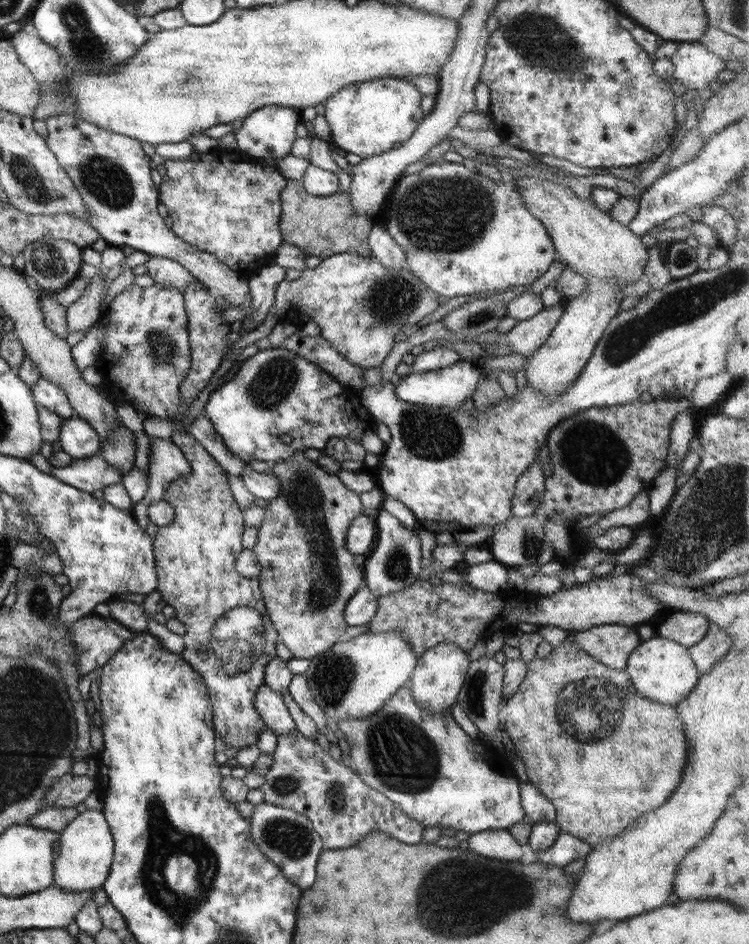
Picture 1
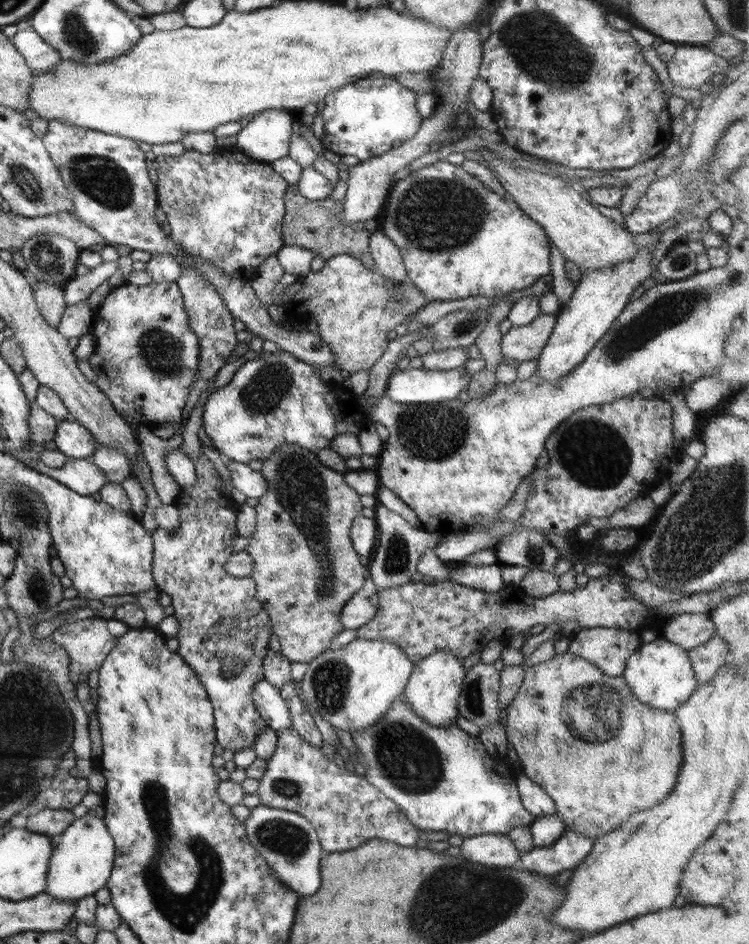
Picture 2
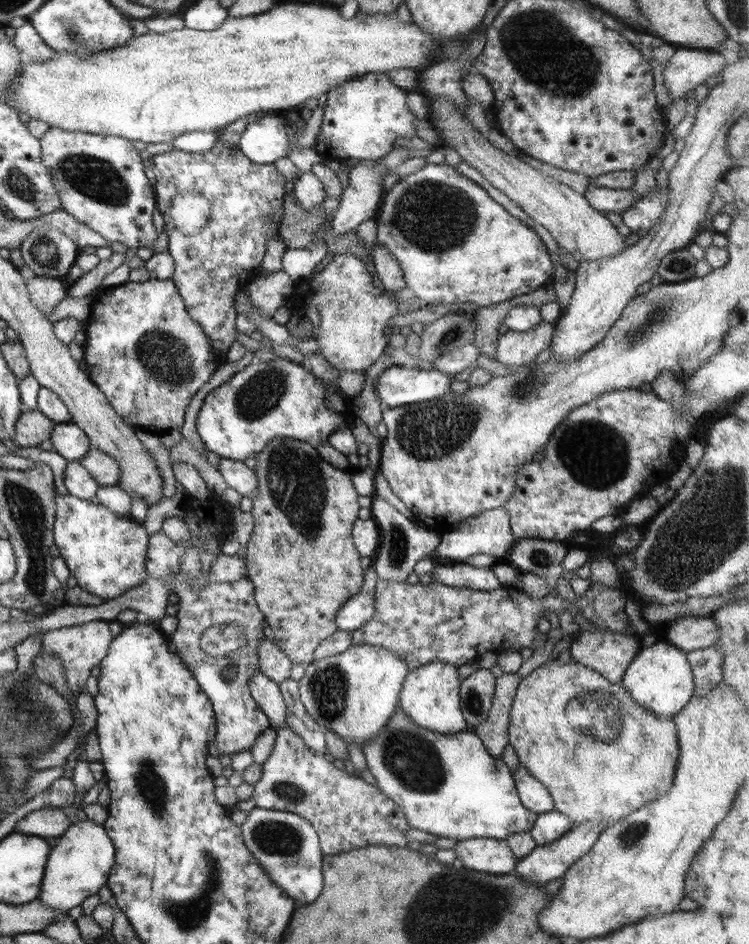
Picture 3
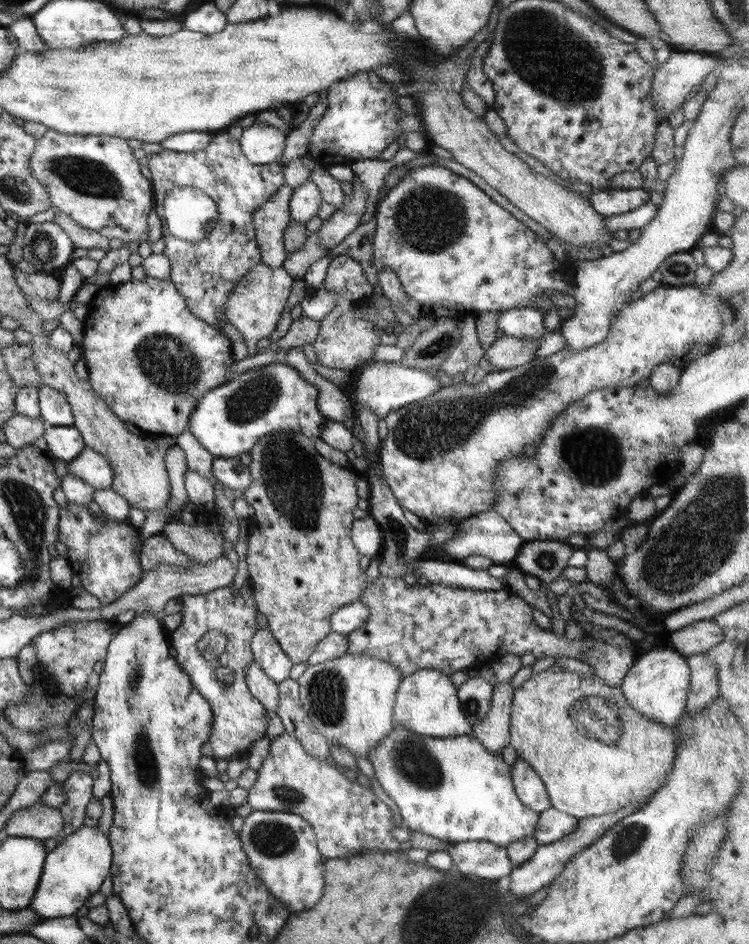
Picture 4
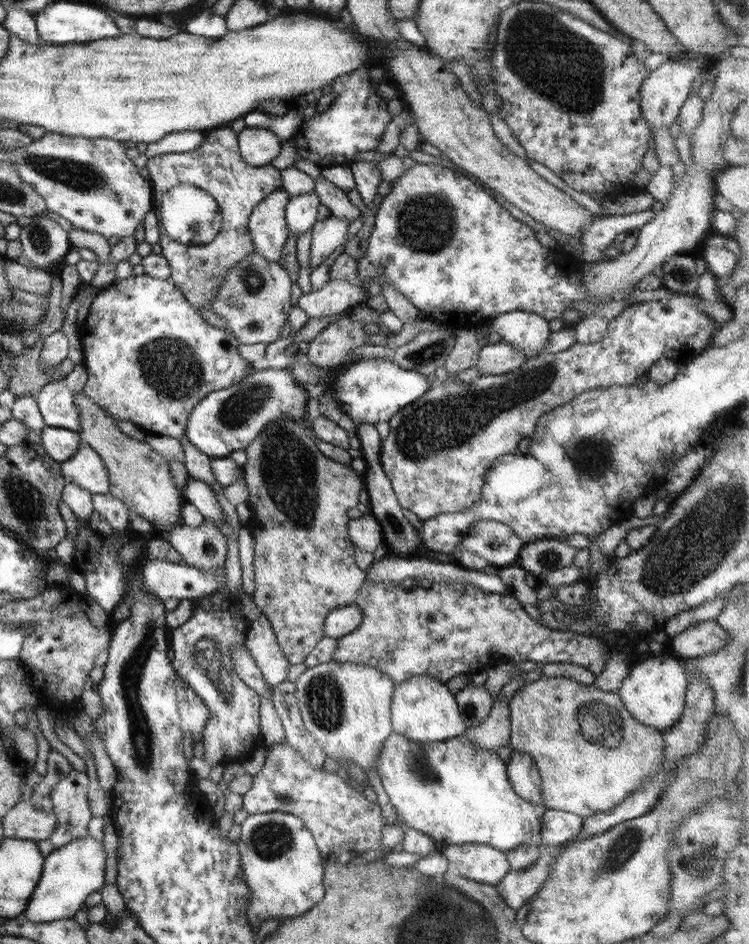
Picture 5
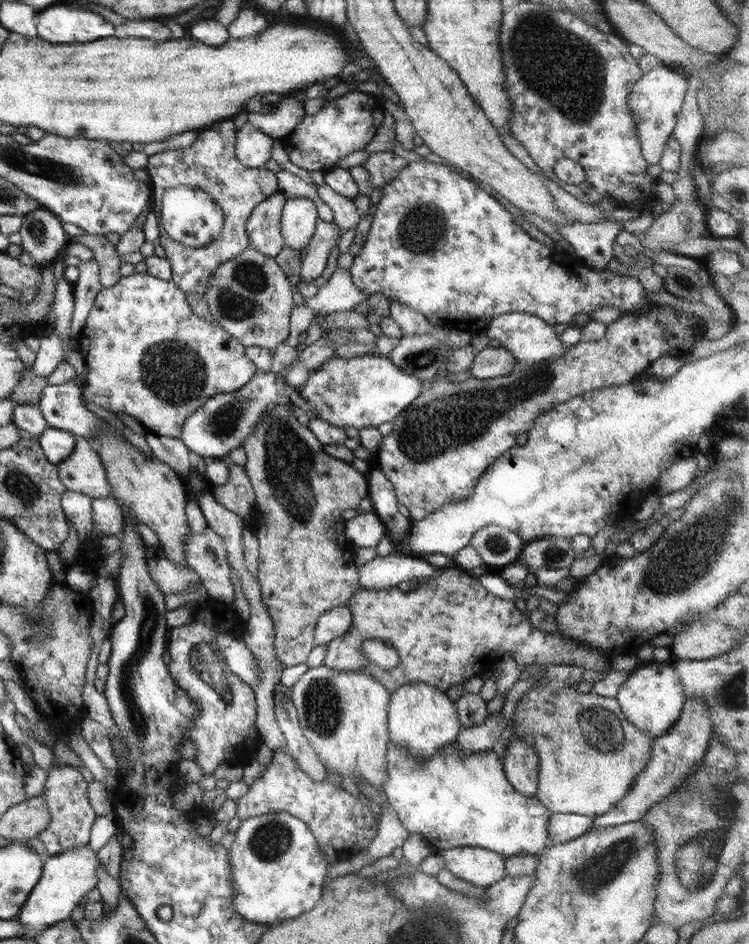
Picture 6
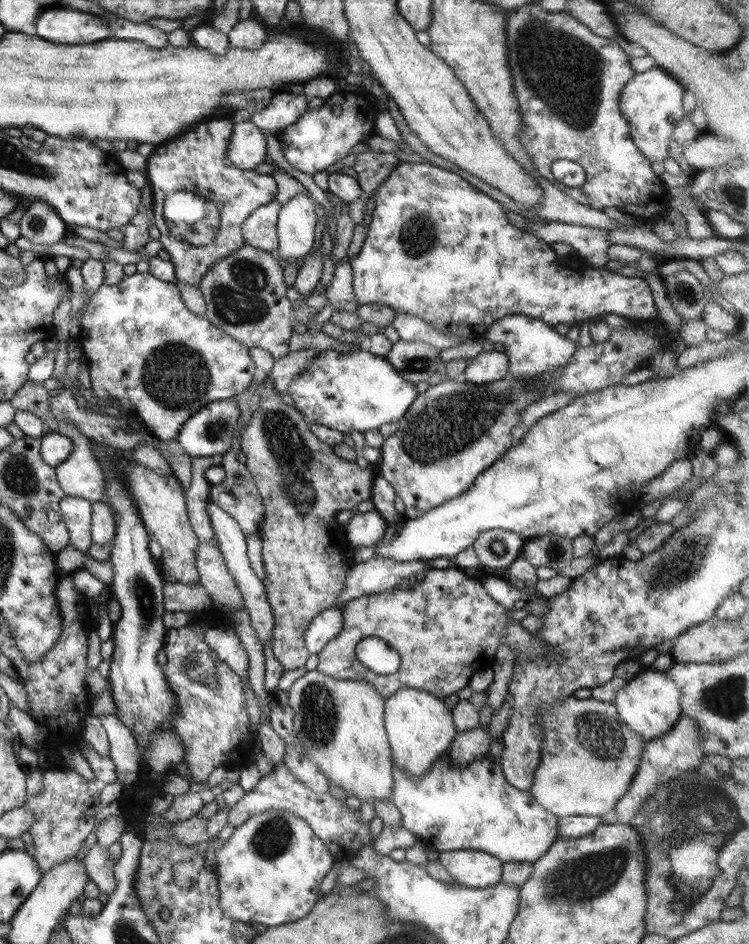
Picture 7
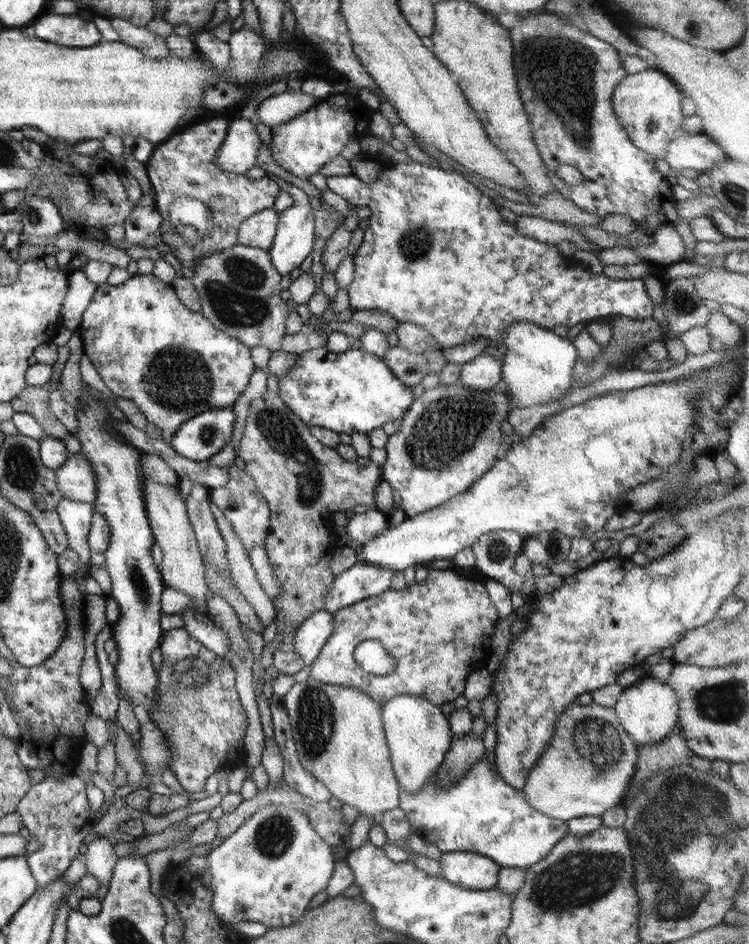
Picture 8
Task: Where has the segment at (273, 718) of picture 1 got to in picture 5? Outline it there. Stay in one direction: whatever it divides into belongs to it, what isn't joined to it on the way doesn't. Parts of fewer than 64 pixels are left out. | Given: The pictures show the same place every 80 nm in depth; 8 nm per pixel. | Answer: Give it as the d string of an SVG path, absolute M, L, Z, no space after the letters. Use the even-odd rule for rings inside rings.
M246 648L232 649L232 664L236 668L237 675L242 681L254 690L260 698L271 699L272 690L266 684L260 668Z

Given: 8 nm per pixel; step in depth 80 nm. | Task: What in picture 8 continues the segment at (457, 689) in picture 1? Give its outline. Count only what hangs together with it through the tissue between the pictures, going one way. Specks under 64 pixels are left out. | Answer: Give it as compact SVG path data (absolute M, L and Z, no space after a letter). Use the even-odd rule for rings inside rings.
M400 694L382 705L382 720L395 777L409 795L437 774L454 737L444 711L420 696Z

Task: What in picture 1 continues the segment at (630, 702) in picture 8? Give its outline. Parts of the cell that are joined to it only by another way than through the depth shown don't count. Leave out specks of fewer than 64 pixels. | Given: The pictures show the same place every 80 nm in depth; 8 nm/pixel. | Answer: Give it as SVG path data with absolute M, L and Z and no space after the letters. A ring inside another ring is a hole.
M657 635L650 640L642 640L641 644L628 656L625 668L633 688L650 700L676 706L696 688L700 680L701 672L690 658L688 650L689 648L682 644Z

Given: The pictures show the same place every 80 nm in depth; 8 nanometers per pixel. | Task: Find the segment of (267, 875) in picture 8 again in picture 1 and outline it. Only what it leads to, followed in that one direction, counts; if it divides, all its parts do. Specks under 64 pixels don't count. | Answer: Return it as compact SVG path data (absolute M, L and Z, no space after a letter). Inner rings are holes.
M266 801L255 804L250 818L252 840L256 846L301 890L310 888L316 880L316 865L324 848L321 836L315 831L312 821L299 812Z

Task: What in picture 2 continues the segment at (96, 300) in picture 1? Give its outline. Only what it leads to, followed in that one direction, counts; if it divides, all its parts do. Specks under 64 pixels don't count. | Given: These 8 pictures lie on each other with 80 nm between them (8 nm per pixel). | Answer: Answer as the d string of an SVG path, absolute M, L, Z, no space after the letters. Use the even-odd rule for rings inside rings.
M86 301L67 305L56 329L67 339L78 338L92 332L96 311Z

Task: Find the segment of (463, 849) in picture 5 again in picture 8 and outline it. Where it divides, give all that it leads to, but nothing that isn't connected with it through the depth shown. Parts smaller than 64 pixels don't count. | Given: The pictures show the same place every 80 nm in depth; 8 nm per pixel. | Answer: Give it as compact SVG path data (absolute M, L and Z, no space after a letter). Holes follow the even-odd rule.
M444 852L440 857L444 880L468 890L487 891L497 886L501 866L475 852Z

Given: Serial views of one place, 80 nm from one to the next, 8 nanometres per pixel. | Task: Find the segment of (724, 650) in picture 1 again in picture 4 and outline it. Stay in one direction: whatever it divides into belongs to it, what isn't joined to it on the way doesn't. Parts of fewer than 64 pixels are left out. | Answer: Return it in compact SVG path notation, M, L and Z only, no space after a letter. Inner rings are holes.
M707 653L687 657L691 670L690 689L687 697L687 710L690 714L701 711L718 697L717 666L713 665Z

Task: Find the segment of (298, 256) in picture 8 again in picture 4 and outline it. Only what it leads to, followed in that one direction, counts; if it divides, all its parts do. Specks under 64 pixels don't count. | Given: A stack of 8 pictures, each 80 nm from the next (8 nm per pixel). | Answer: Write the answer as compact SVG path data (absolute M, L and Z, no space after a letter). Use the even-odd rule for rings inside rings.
M311 179L293 191L289 203L291 220L303 225L310 224L318 217L318 211L323 202L322 193Z

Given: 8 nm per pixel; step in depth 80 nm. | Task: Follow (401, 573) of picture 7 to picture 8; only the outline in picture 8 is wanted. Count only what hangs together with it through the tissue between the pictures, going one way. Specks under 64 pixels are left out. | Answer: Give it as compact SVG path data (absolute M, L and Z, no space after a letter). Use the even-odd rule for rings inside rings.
M358 561L354 566L348 567L344 572L335 576L334 582L331 584L331 588L329 588L325 596L323 609L333 613L361 600L378 596L385 590L390 589L392 576L396 573L396 571L386 567Z

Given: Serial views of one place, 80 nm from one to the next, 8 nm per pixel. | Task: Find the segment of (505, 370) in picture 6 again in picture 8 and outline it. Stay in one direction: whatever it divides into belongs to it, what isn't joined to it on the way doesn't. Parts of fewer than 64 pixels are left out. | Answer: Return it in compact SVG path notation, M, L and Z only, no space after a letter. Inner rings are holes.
M480 353L473 360L461 364L459 380L468 388L489 391L500 384L502 376L502 357Z

